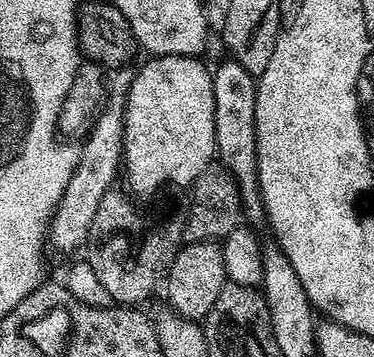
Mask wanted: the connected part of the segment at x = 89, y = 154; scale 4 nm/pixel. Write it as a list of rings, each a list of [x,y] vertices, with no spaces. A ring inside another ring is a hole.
[[[128,63],[112,68],[108,74],[105,107],[80,144],[77,165],[68,179],[67,189],[61,192],[60,203],[49,223],[47,241],[52,250],[54,248],[67,253],[86,244],[99,201],[112,188],[115,175],[119,173],[124,156],[126,97],[129,95],[129,89],[137,72],[136,68],[132,67],[133,65]]]

